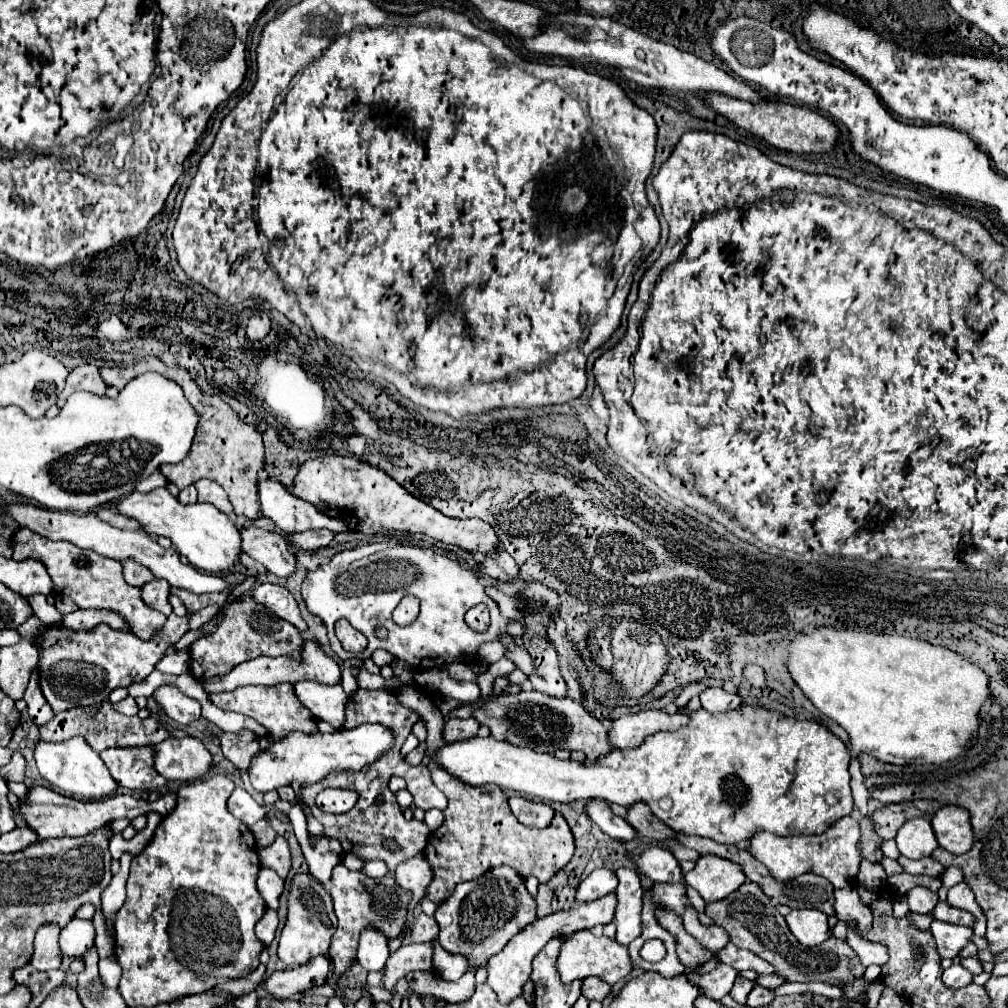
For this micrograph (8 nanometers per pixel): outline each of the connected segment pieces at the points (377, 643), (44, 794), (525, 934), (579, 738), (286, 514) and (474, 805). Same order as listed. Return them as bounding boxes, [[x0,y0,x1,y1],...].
[[301,538,509,672],[21,786,177,840],[487,892,617,1004],[475,692,615,760],[259,480,345,532],[423,762,575,902]]

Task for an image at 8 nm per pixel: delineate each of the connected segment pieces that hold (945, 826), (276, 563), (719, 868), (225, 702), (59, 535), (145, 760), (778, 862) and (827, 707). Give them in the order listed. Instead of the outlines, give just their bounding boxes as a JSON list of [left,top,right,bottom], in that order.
[[931,804,973,854],[241,528,295,578],[683,856,745,904],[209,684,317,738],[7,504,229,594],[101,746,171,790],[749,816,861,888],[787,628,989,766]]

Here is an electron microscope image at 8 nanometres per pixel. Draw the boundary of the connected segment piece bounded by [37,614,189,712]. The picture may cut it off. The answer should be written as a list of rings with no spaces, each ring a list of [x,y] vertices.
[[[171,614],[161,632],[149,642],[139,640],[131,632],[111,630],[105,624],[97,626],[93,632],[71,632],[63,624],[47,626],[37,640],[37,644],[43,648],[39,660],[39,686],[43,688],[43,694],[51,704],[53,712],[101,704],[111,690],[119,686],[129,686],[149,676],[165,650],[175,644],[187,630],[189,614],[183,618]]]

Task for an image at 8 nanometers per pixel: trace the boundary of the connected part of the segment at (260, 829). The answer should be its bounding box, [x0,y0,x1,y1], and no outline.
[250,819,277,850]

